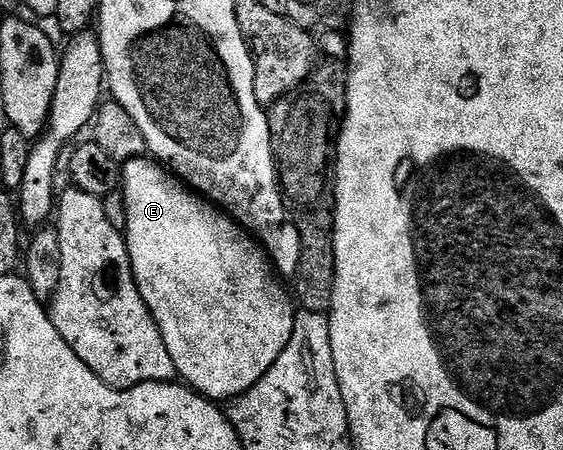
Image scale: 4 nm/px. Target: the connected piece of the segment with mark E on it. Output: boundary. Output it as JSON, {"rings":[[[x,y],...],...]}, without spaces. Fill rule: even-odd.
{"rings":[[[144,156],[125,162],[120,192],[126,204],[124,236],[136,287],[160,327],[175,374],[209,401],[233,402],[267,373],[292,339],[296,305],[287,286],[281,285],[266,250],[233,217],[187,187],[157,160]]]}

